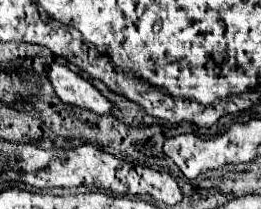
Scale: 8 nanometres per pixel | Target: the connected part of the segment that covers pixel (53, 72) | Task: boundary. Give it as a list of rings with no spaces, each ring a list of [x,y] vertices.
[[[51,63],[49,79],[55,87],[57,97],[63,99],[63,103],[89,109],[97,115],[111,115],[117,109],[117,105],[109,101],[99,89],[95,89],[87,79],[83,79],[79,73],[71,71],[65,65]]]

